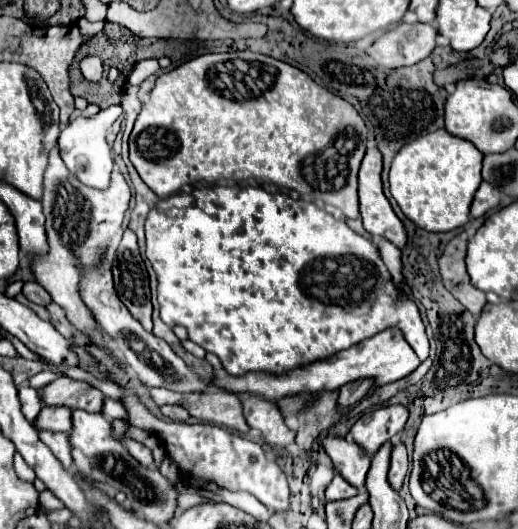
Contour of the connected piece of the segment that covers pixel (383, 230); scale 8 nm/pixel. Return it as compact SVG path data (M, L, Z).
M368 147L358 175L360 215L364 229L372 233L372 237L384 237L388 241L394 241L394 245L402 249L402 245L406 245L406 231L382 191L380 173L382 153L376 147Z

